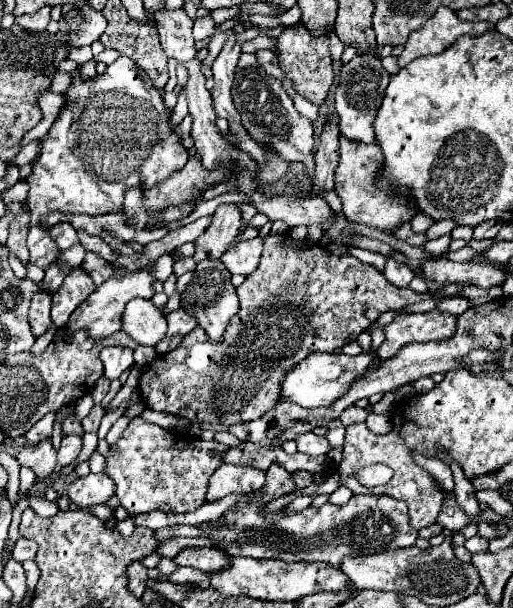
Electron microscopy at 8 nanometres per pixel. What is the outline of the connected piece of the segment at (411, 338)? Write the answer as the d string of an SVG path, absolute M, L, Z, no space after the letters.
M432 310L426 314L400 314L384 328L384 344L378 348L380 358L392 358L398 348L412 342L446 340L456 330L456 316Z

